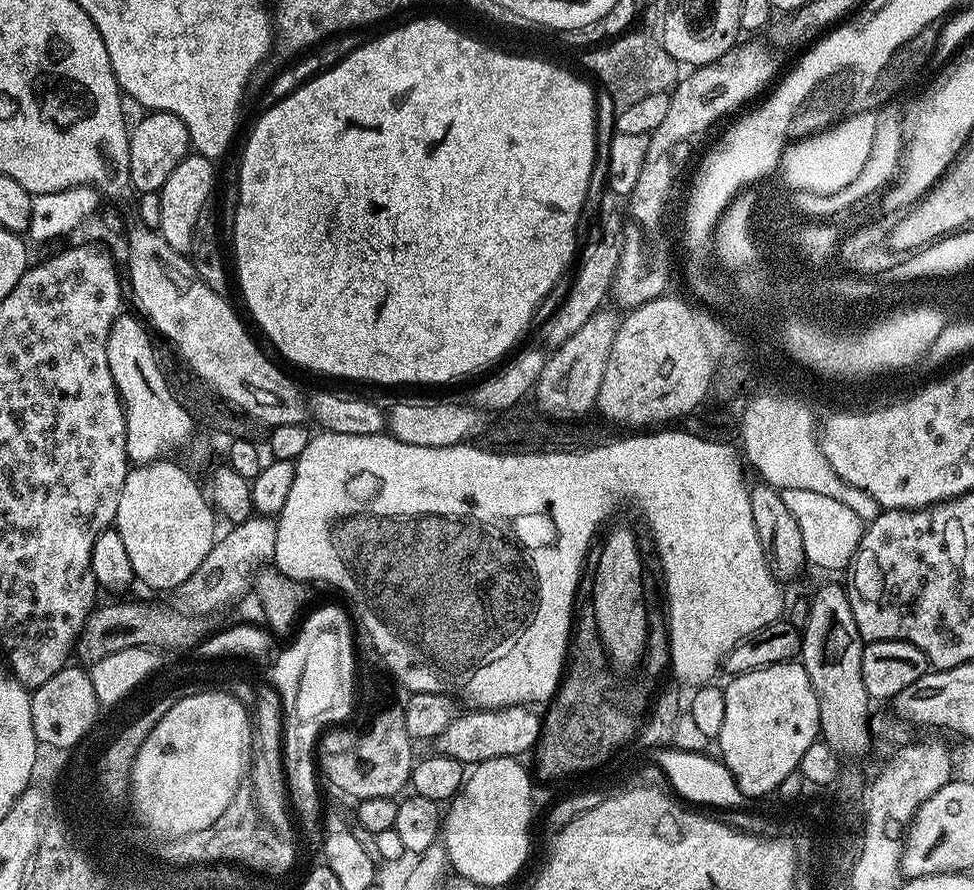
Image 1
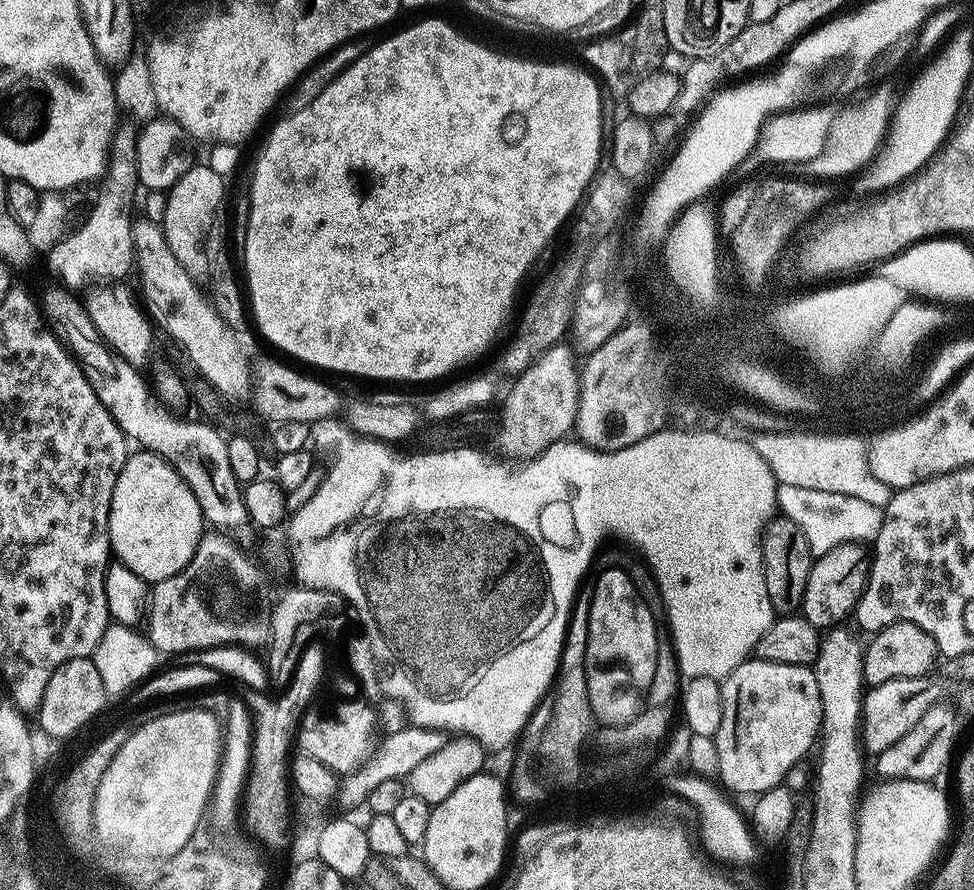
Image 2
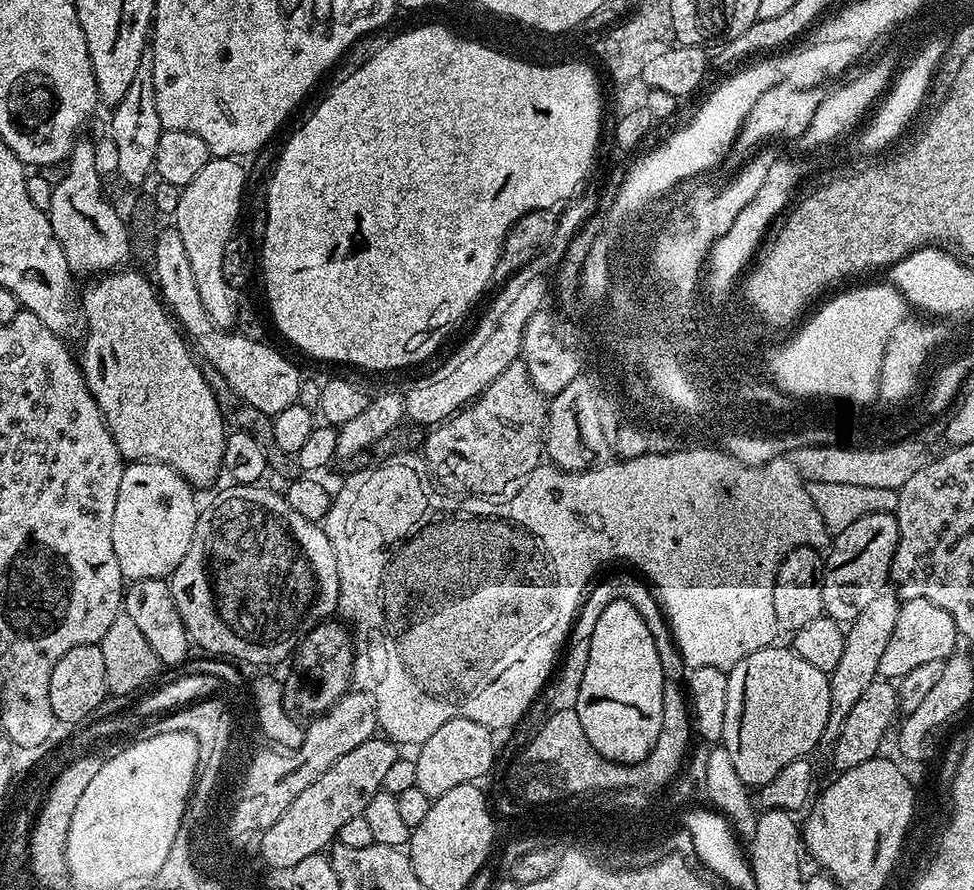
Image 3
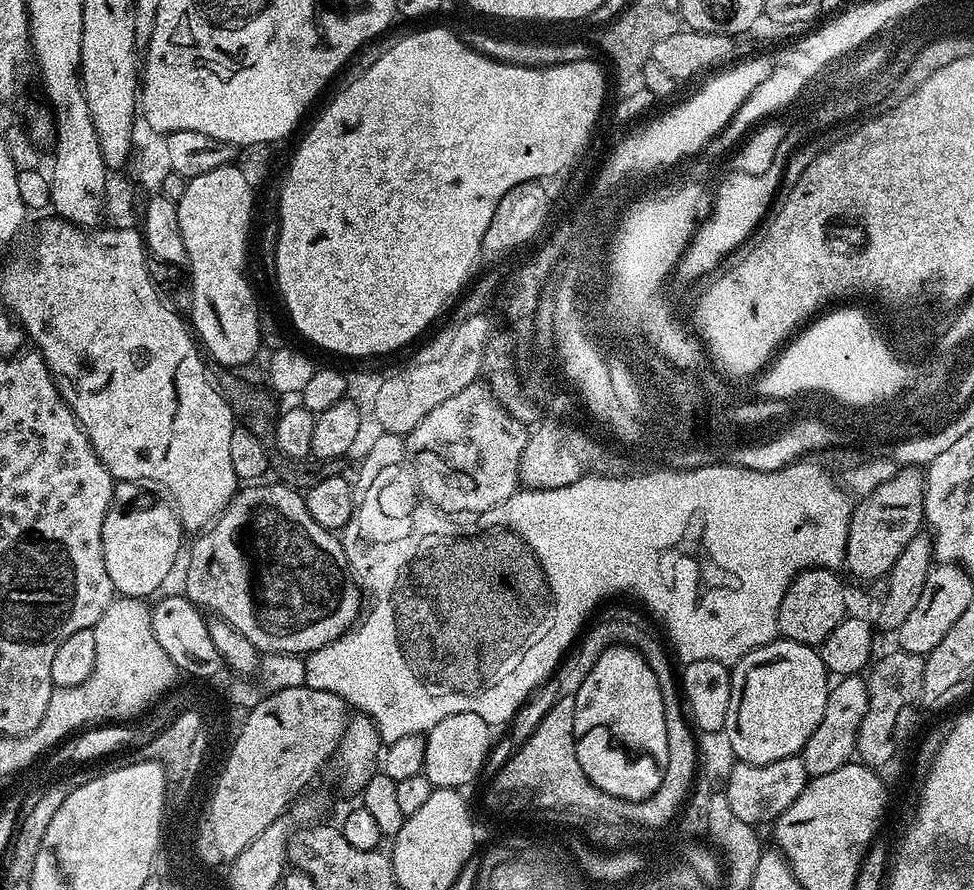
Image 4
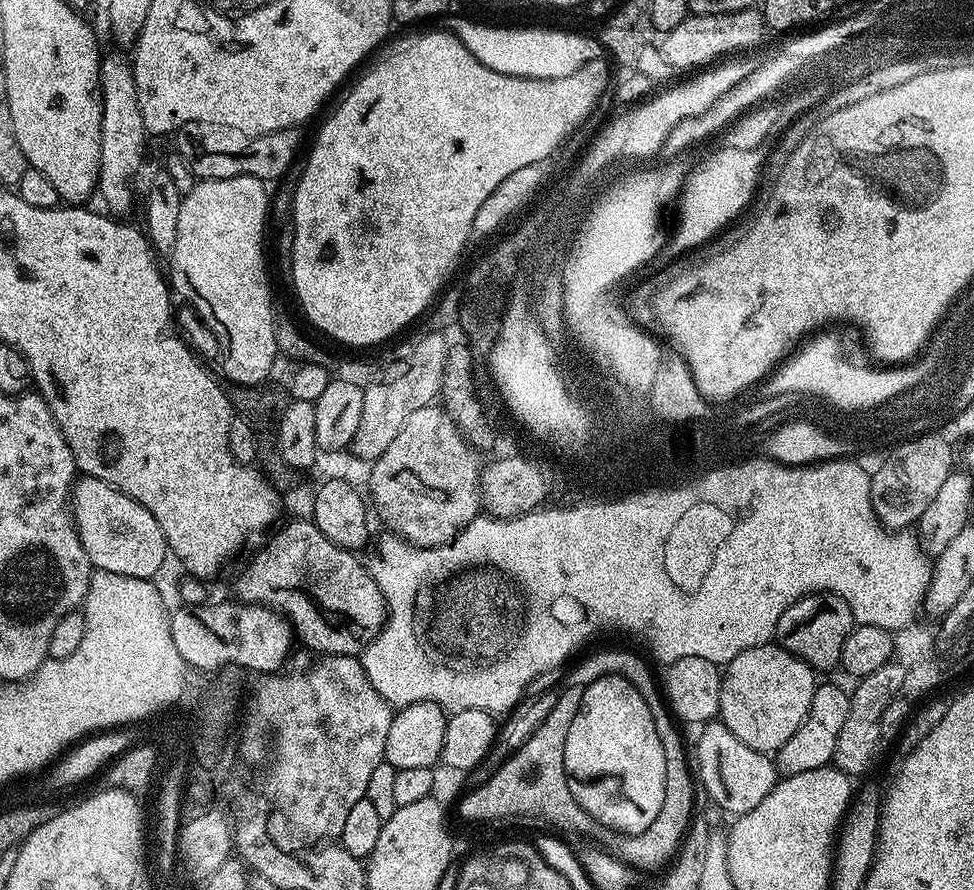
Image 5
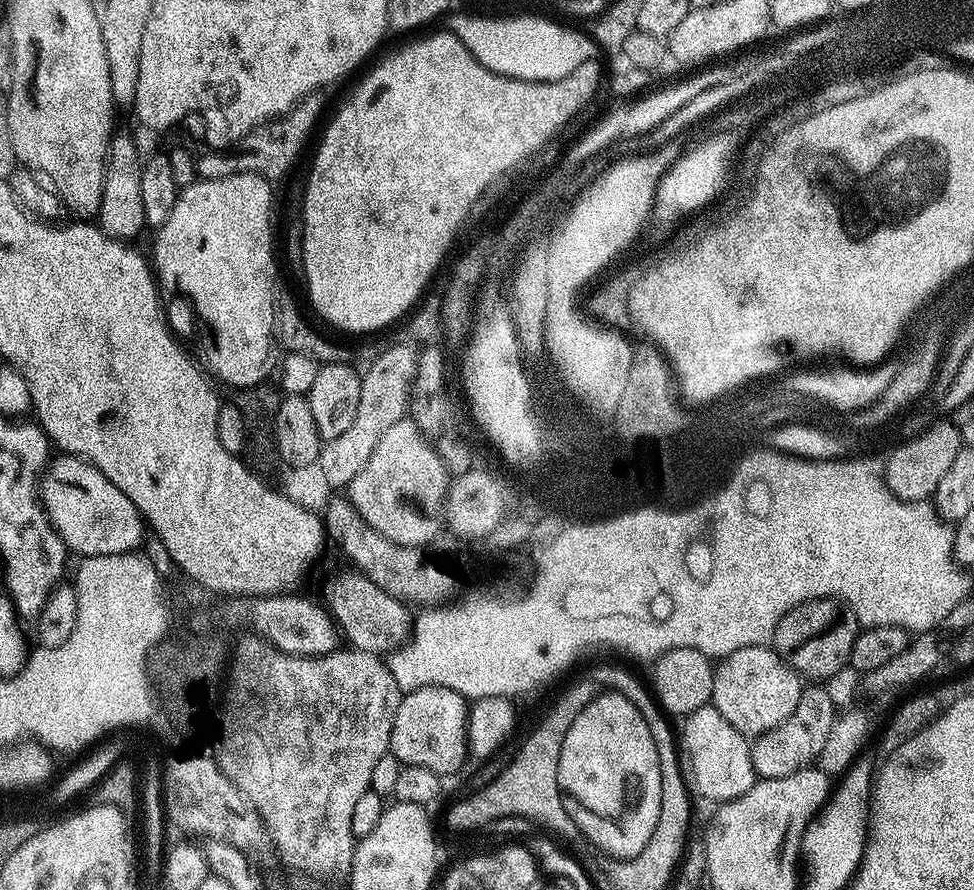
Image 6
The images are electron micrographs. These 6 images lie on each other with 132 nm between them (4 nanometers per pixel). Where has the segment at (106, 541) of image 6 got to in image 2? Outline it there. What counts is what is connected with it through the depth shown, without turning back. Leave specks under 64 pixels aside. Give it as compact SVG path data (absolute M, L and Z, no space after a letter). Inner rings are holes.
M133 451L118 474L118 482L114 482L114 494L110 498L108 537L112 543L111 555L153 586L186 567L194 558L205 529L206 521L198 506L198 498L194 498L190 486L172 469L172 465L157 452Z

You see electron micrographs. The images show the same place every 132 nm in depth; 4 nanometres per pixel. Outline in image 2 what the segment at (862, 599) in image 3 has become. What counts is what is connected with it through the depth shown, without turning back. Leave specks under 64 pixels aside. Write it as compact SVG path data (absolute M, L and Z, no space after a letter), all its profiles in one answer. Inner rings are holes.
M863 543L843 544L834 550L830 550L824 556L813 559L810 578L806 586L802 615L805 620L815 624L817 628L824 630L829 627L828 616L832 622L844 622L856 611L856 604L864 594L864 588L868 585L870 573L869 561L864 561Z

